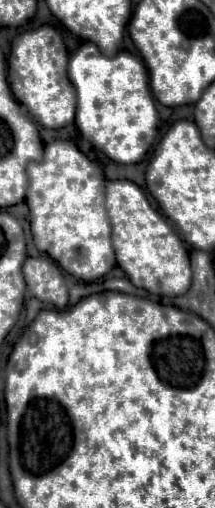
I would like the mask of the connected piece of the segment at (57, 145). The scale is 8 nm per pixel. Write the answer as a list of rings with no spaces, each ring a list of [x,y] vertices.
[[[53,141],[49,145],[45,145],[45,155],[43,155],[43,161],[39,167],[27,167],[27,175],[29,175],[29,189],[27,189],[27,205],[29,205],[29,211],[31,211],[31,233],[33,233],[33,239],[35,239],[35,245],[39,251],[47,253],[51,259],[55,259],[69,275],[77,277],[77,279],[83,279],[83,281],[95,281],[95,279],[101,279],[105,277],[113,267],[115,267],[115,253],[111,249],[111,221],[107,217],[107,209],[105,209],[105,201],[103,201],[103,185],[105,185],[105,177],[103,177],[103,171],[97,163],[89,161],[87,155],[83,155],[71,141]]]

